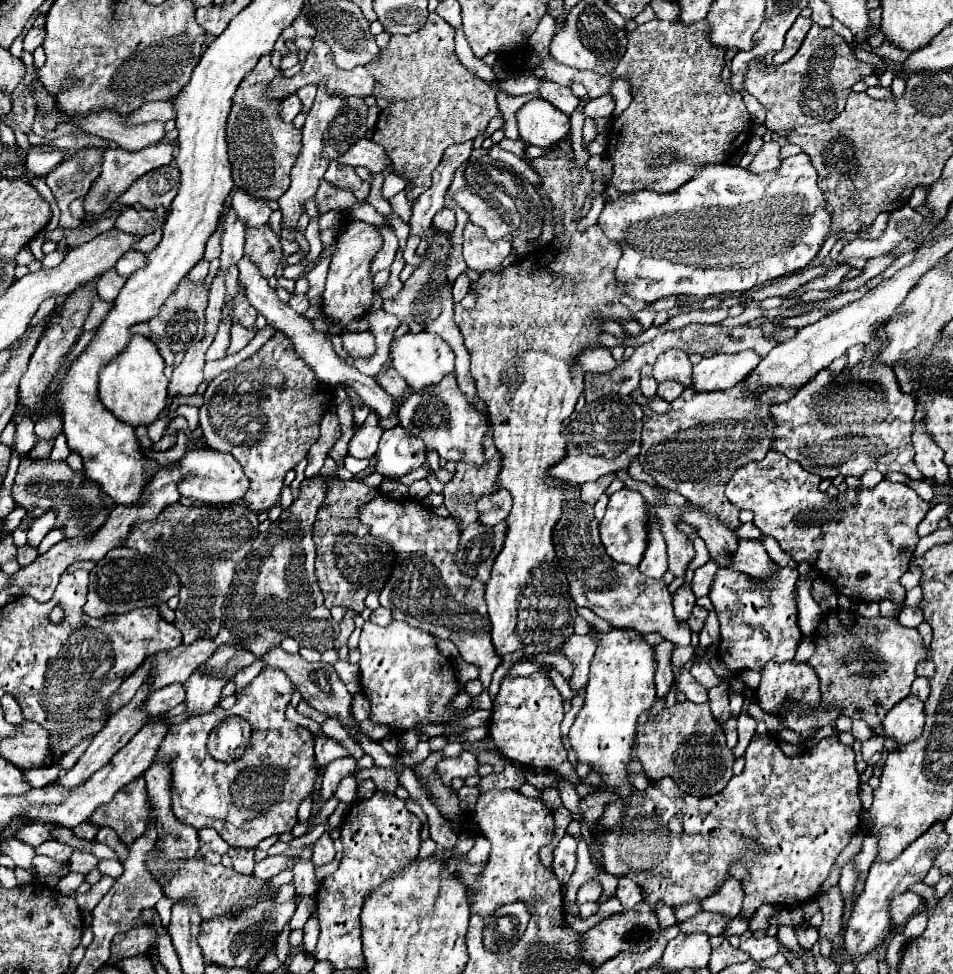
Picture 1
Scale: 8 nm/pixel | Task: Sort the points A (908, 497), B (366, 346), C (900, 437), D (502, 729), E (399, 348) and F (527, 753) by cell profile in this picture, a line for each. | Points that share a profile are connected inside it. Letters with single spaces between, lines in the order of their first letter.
A
B
C
D F
E

